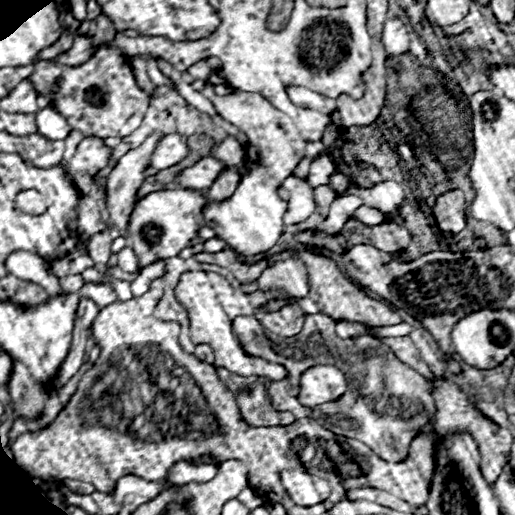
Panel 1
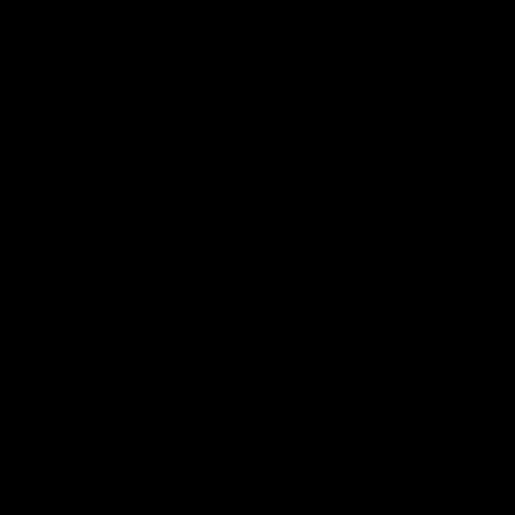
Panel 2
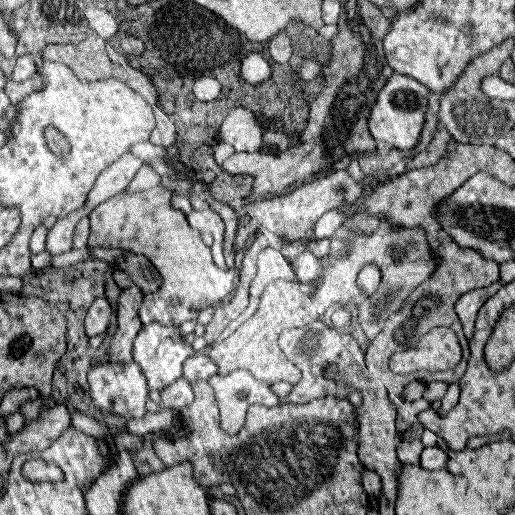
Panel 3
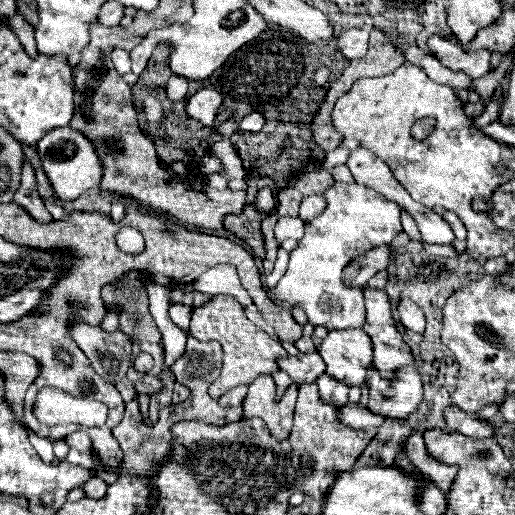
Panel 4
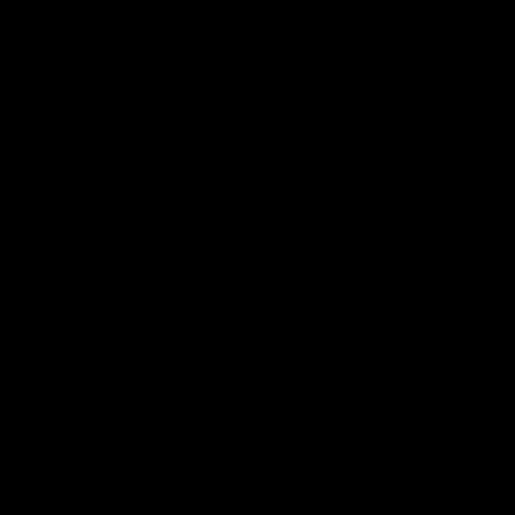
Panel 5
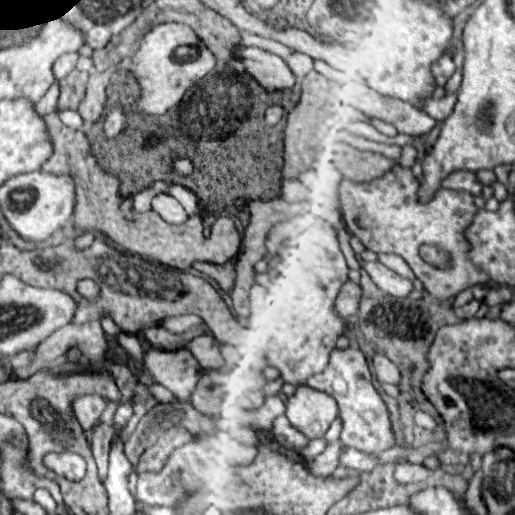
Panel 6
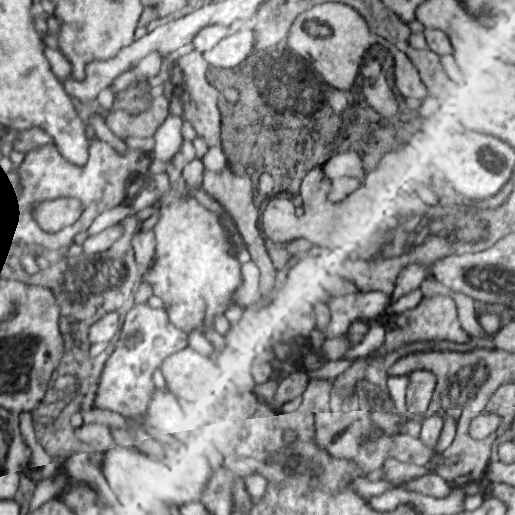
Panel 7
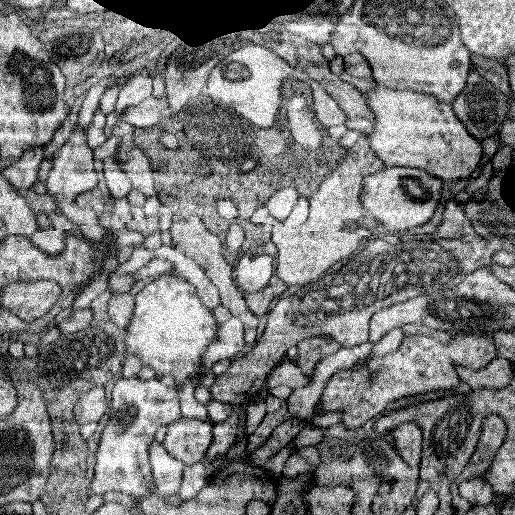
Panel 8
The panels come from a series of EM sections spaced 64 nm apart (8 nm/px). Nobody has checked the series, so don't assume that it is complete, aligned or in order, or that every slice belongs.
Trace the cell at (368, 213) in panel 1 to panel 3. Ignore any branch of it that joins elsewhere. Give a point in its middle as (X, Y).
(338, 127)

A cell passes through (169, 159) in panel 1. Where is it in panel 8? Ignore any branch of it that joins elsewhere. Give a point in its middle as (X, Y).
(93, 407)

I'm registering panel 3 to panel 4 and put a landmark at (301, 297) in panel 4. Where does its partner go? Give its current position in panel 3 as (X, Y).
(198, 293)

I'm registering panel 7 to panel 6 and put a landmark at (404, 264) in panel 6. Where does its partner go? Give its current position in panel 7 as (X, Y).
(95, 220)

